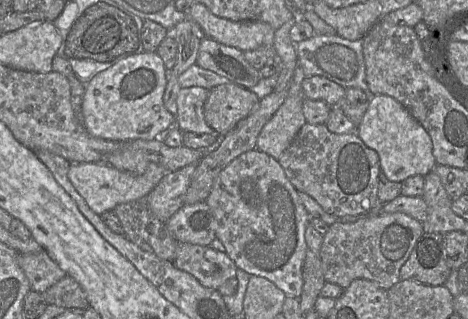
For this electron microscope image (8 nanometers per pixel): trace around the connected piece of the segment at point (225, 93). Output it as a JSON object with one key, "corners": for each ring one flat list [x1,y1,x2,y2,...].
{"corners":[[237,84,219,85,209,91,204,104,205,121,218,136,224,136,247,118,259,101,251,90]]}

